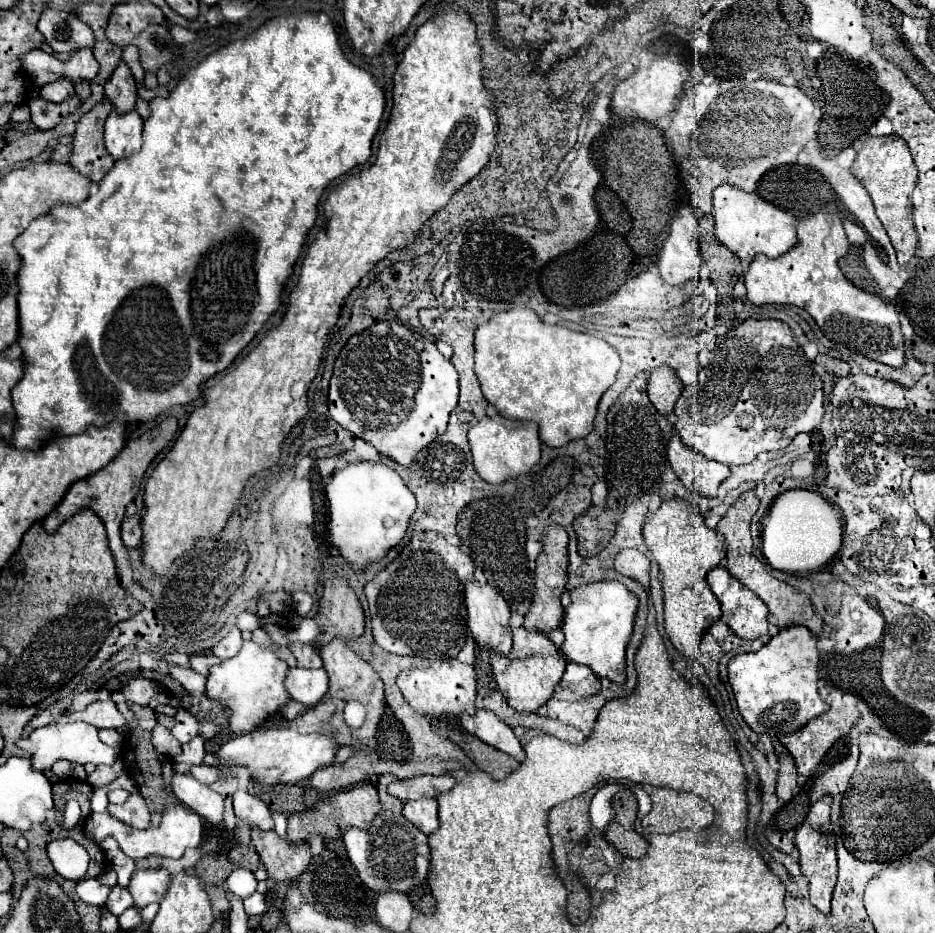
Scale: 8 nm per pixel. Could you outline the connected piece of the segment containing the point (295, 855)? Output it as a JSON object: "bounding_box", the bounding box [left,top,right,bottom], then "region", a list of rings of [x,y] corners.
{"bounding_box":[252,831,310,883],"region":[[[258,831],[252,833],[252,845],[260,855],[268,877],[274,883],[284,879],[296,879],[310,863],[310,847],[306,843],[294,845],[276,835],[276,831],[266,831],[260,835]]]}

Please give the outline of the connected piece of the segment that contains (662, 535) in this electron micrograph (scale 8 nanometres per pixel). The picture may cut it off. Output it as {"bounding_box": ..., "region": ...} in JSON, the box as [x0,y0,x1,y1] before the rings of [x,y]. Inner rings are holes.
{"bounding_box":[644,501,724,660],"region":[[[664,501],[654,513],[652,517],[644,523],[644,541],[646,547],[650,549],[652,557],[658,561],[660,565],[660,573],[662,573],[662,591],[664,591],[664,629],[672,641],[672,645],[680,651],[681,654],[694,660],[698,657],[700,650],[700,641],[704,637],[704,633],[708,631],[708,627],[720,619],[720,605],[718,599],[714,597],[714,593],[710,591],[708,583],[706,583],[706,575],[708,571],[712,571],[714,567],[718,567],[724,559],[724,545],[720,543],[716,531],[708,529],[704,525],[704,519],[694,511],[694,507],[690,505],[690,509],[686,507],[686,501]]]}

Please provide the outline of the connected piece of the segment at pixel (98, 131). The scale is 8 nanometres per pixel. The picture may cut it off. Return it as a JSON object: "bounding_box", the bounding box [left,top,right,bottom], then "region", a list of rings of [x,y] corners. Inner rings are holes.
{"bounding_box":[70,99,114,183],"region":[[[106,99],[102,103],[98,103],[90,113],[86,113],[80,123],[78,123],[78,129],[76,129],[76,135],[74,135],[74,145],[72,145],[72,155],[70,155],[70,165],[82,173],[84,177],[92,179],[92,183],[100,183],[100,179],[112,169],[114,165],[114,159],[108,155],[106,147],[104,147],[104,121],[106,117],[110,115],[112,111],[112,105],[106,103]]]}

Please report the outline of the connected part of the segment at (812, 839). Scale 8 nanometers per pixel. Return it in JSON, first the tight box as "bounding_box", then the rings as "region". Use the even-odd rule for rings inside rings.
{"bounding_box":[794,795,838,915],"region":[[[824,795],[820,801],[816,801],[810,807],[802,827],[798,829],[798,833],[794,837],[794,845],[800,851],[800,871],[810,883],[810,903],[816,905],[826,915],[830,911],[828,895],[832,895],[832,891],[834,891],[836,871],[838,871],[836,843],[834,843],[834,837],[832,837],[832,823],[830,823],[830,803],[832,803],[830,795]]]}

